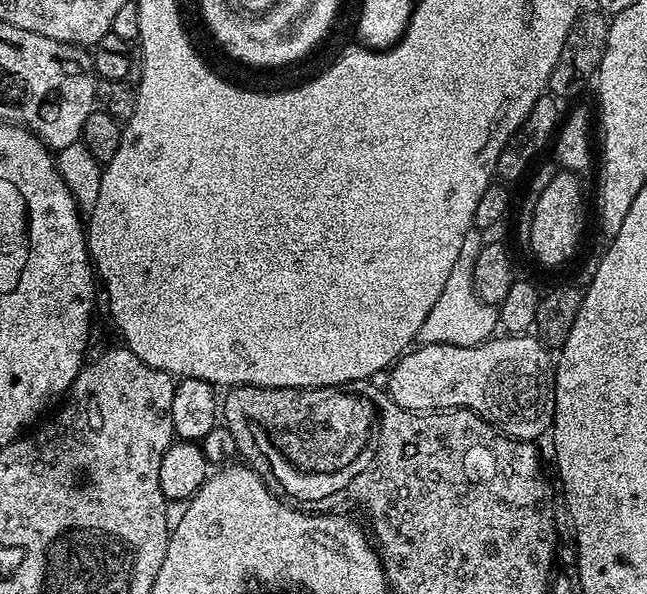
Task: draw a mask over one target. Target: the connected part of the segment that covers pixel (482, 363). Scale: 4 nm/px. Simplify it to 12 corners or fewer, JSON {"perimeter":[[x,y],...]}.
{"perimeter":[[532,334],[420,344],[387,373],[411,412],[469,408],[518,440],[554,418]]}

